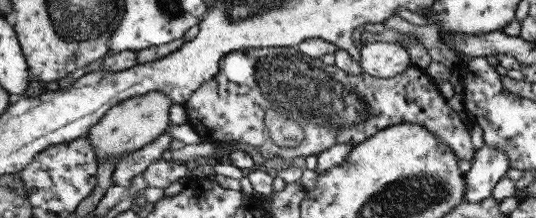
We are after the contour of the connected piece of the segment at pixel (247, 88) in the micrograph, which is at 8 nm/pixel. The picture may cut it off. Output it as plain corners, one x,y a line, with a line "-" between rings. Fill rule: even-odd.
260,47
260,48
249,48
247,50
239,50
233,51
233,53
225,55
223,59
220,61
220,68
217,72
216,77
213,76
209,78
207,81
204,81
193,93
189,96
189,99
185,101
185,108
187,112
187,121
186,123
193,127
193,131
199,135
199,138
203,140
203,142
208,143
245,143
249,145
253,145
257,151
259,151
265,159
275,159
275,157
279,157
279,159
283,159
285,163
289,166
292,165
293,159
295,157
309,157
309,155
318,155
325,148
331,147
335,144
347,143
351,144
352,147
359,143
363,143
365,139
370,139
373,135
377,135
377,133
384,131
385,128
399,125
401,123
418,123
422,125
425,129
428,129
429,132
433,132
441,142
445,143
450,147
450,150
457,155
460,159
466,159
470,161
470,159
475,155
475,148
473,147
473,143
471,142
470,137
470,128
466,125
466,122
462,121
459,118
459,115
455,110
453,110
449,104
447,103
447,99
445,99
437,88
437,85
431,81
431,78
427,75
425,70
418,68
416,66
409,66
405,71
402,71
399,75
390,78
378,78
373,77
372,75
367,75
365,72
361,72
359,75
349,75
344,71
338,69
337,66
329,65
326,66
325,62
320,58
313,58
301,53
297,47
-
269,108
275,108
280,112
283,112
285,115
288,115
290,118
294,120
297,118
298,122
302,123
304,127
305,136
303,137
302,143
297,147
292,148
284,148
275,145
272,141
271,135
269,131
267,131
267,127
264,122
264,111

